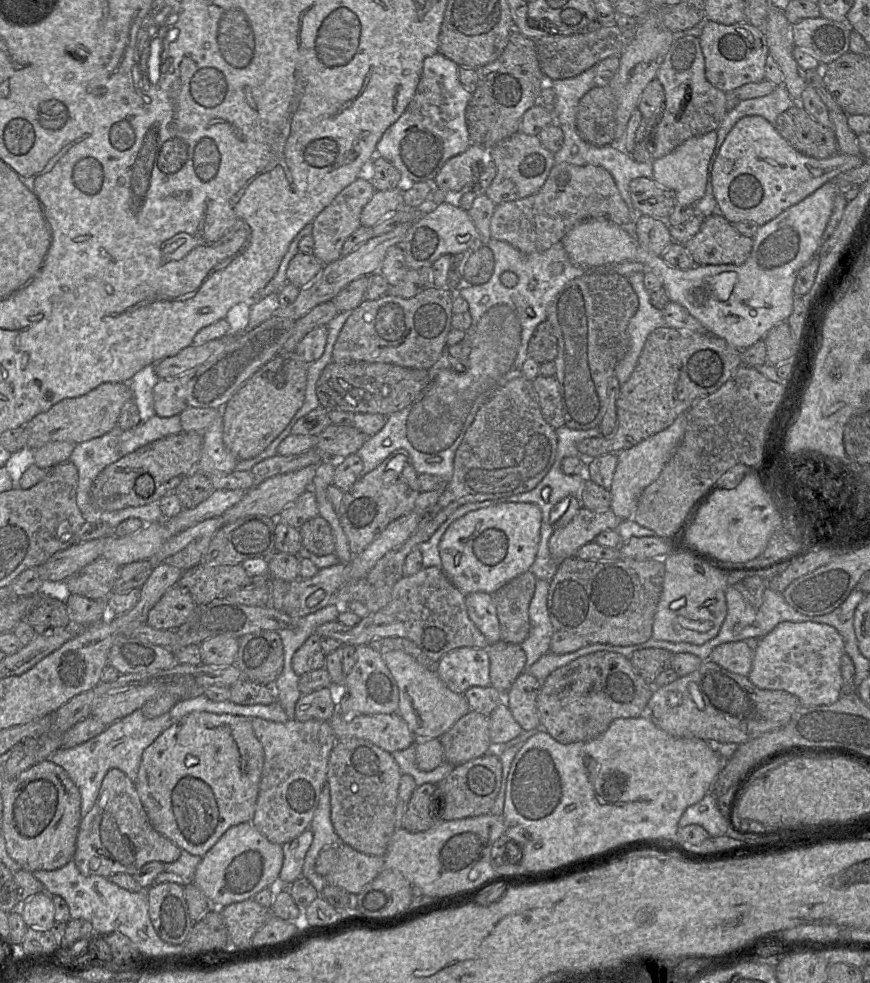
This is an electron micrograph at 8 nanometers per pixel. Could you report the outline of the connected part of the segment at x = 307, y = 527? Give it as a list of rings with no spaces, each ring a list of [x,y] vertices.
[[[320,515],[306,521],[300,528],[302,548],[316,556],[335,552],[335,537],[330,524]]]

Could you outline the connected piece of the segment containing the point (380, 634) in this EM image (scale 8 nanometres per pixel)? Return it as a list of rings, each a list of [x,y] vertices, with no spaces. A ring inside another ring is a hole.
[[[426,567],[413,575],[402,576],[392,586],[388,604],[362,618],[357,625],[346,626],[336,620],[319,626],[315,633],[355,647],[379,638],[405,638],[415,643],[431,662],[438,662],[443,655],[457,648],[488,647],[487,639],[468,615],[465,596],[454,586],[442,568]]]

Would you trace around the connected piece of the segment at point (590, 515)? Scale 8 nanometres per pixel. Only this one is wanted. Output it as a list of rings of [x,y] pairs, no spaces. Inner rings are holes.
[[[581,507],[566,526],[553,531],[549,539],[550,555],[557,563],[574,557],[581,546],[594,542],[601,532],[617,530],[621,521],[610,509],[591,511]]]

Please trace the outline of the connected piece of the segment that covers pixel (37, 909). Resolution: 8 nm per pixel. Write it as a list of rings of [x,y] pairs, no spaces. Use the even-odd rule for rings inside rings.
[[[39,892],[29,897],[19,907],[25,925],[35,930],[50,930],[54,923],[54,906],[51,896]]]

